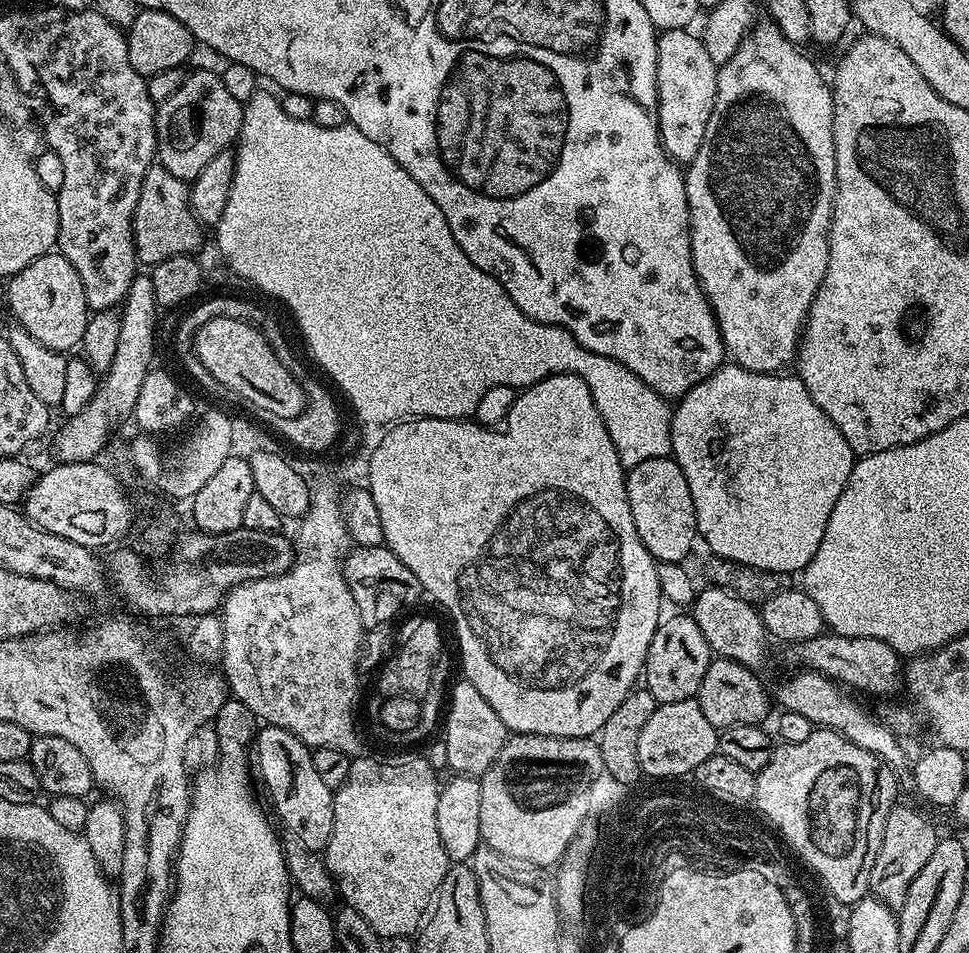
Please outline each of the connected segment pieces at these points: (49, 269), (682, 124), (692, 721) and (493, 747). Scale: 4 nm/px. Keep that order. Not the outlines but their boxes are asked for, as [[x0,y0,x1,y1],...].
[[7,250,90,354],[656,28,718,162],[638,698,718,778],[442,678,510,778]]

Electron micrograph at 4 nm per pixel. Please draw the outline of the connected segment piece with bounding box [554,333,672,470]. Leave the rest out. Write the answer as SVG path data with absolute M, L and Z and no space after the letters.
M570 333L564 336L562 356L564 356L564 362L558 360L554 364L554 376L565 372L571 376L582 378L582 382L586 382L586 386L598 406L598 414L610 434L610 442L614 442L614 450L618 450L620 465L624 469L638 466L638 462L650 462L650 458L662 458L671 453L672 417L669 401L665 397L660 396L652 388L646 386L642 382L642 378L638 378L630 370L626 370L626 366L614 362L614 358L606 358L602 354L594 354L590 350L586 350L586 346L579 344Z

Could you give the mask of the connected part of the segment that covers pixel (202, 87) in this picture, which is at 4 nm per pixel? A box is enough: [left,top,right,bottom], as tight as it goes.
[156,68,244,182]

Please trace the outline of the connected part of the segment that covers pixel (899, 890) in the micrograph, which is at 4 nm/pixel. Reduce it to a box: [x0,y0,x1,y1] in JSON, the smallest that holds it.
[868,806,938,910]

